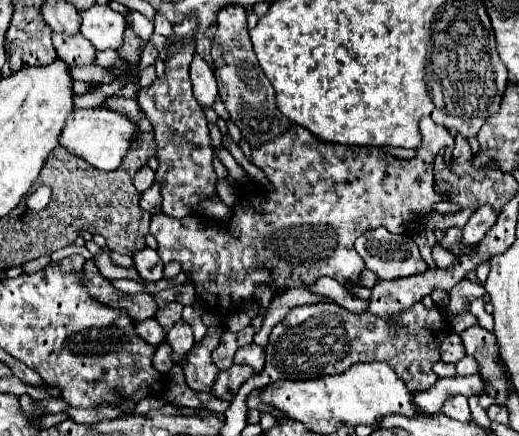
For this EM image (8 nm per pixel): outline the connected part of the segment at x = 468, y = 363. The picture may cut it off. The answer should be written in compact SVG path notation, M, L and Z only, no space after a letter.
M464 356L458 364L456 364L456 370L460 376L468 376L468 374L478 374L480 372L480 366L476 366L476 360L470 358L470 356Z

